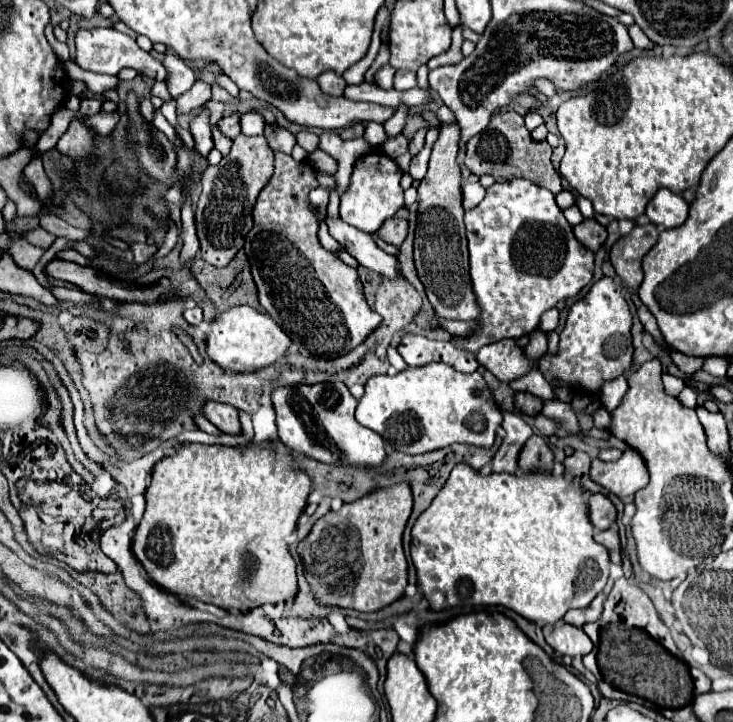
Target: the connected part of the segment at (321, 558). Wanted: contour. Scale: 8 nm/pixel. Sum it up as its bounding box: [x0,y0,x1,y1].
[297,483,411,613]

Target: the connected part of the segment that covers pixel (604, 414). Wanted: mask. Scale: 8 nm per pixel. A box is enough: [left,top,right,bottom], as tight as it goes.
[593,405,611,431]

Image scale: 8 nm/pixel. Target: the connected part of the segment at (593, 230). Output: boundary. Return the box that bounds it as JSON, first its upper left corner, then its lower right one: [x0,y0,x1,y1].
[573,219,607,253]

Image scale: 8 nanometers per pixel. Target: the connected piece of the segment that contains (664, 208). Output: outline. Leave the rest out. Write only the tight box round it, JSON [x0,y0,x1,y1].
[647,189,689,229]

